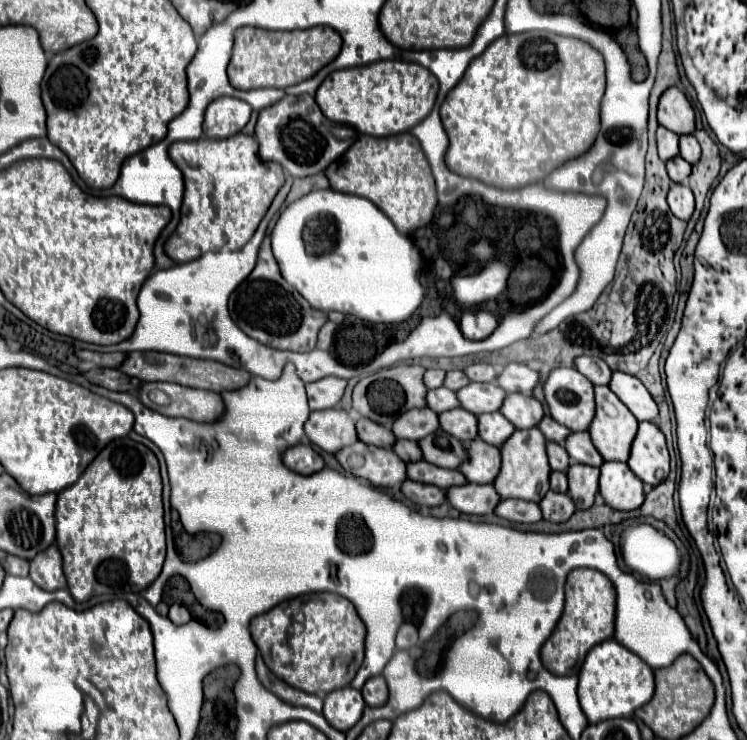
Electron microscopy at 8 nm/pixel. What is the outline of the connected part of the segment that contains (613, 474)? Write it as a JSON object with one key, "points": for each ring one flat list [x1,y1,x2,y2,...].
{"points":[[608,461,600,467,600,495,616,511,634,511,644,503,642,481,626,463]]}

